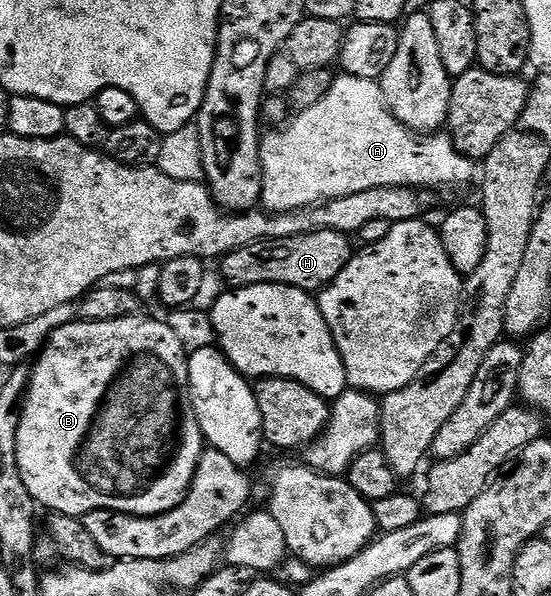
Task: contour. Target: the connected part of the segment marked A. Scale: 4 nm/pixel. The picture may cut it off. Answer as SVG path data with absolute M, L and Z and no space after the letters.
M345 74L335 79L332 90L328 90L328 94L324 94L324 98L320 98L312 110L304 110L285 126L270 130L267 136L265 133L260 143L264 178L261 207L271 214L311 208L314 204L323 204L332 198L344 198L360 194L360 190L376 190L380 186L439 190L462 188L476 180L475 161L460 154L449 135L410 131L390 113L379 81L352 78Z

